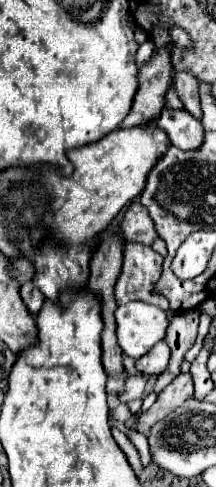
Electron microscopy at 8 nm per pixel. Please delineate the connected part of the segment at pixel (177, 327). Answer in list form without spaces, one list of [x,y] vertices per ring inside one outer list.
[[[186,311],[184,315],[176,315],[172,319],[172,323],[168,325],[168,345],[172,349],[172,357],[168,367],[158,375],[156,383],[154,383],[154,393],[160,393],[178,373],[180,373],[180,365],[188,353],[188,349],[194,345],[196,341],[196,333],[198,333],[198,319],[200,315],[196,311]]]

